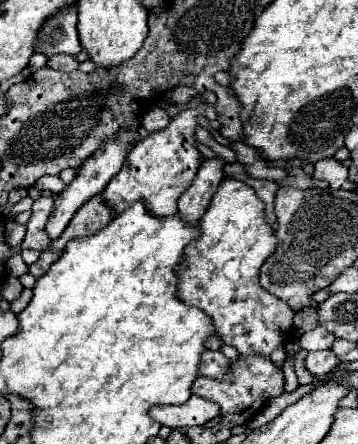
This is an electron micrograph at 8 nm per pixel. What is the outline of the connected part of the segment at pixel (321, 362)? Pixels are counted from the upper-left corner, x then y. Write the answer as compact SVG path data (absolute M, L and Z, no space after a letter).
M319 350L319 352L309 352L305 358L305 366L313 376L321 376L331 372L337 366L337 358L331 350Z

